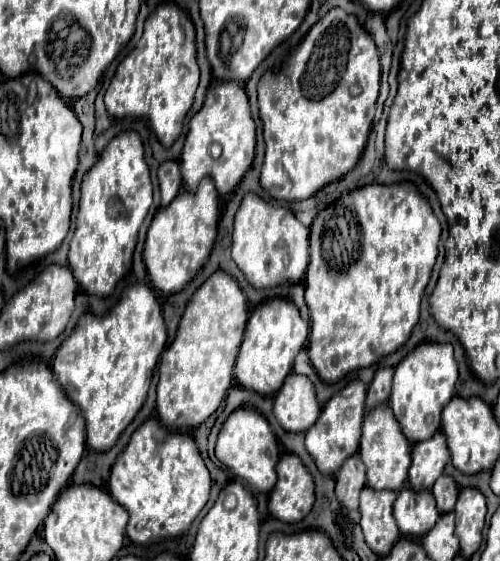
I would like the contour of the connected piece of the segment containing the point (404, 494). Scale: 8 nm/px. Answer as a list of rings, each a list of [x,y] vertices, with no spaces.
[[[405,487],[395,501],[395,519],[403,537],[423,537],[439,519],[439,509],[431,491],[411,491]]]

